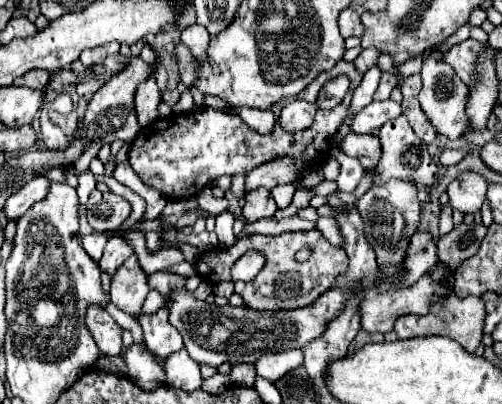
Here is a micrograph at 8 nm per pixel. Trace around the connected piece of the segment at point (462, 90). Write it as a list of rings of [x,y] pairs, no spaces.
[[[433,58],[423,60],[421,76],[423,76],[423,88],[419,94],[419,102],[421,102],[421,108],[427,116],[427,120],[433,124],[437,134],[441,134],[449,140],[457,140],[467,128],[467,116],[465,116],[467,86],[463,84],[463,80],[459,80],[459,76],[453,72],[453,68],[449,64],[437,62]]]

